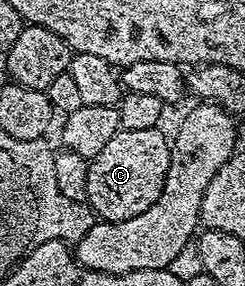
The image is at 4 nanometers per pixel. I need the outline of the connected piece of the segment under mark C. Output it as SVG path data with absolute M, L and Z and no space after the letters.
M159 127L150 130L117 130L114 138L110 138L110 142L106 142L106 146L102 146L102 150L91 157L86 178L86 204L101 221L109 224L126 222L126 218L134 218L150 210L158 194L162 194L172 150L169 137L164 137L160 131Z

